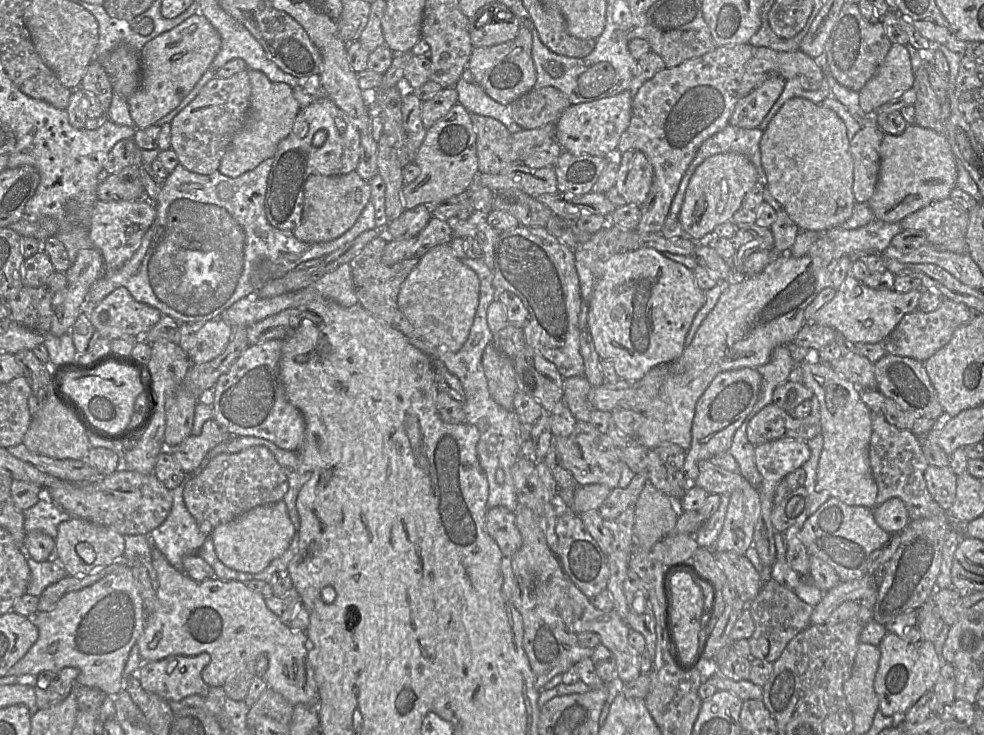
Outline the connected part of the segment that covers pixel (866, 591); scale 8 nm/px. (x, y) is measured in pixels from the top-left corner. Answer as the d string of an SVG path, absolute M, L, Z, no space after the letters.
M865 575L862 578L841 581L837 586L824 592L823 598L811 614L811 625L824 624L831 613L843 602L861 601L878 591L876 578Z

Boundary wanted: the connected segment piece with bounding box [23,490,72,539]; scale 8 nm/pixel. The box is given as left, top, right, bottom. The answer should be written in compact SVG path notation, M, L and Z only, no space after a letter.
M44 490L40 491L36 505L24 510L23 516L26 533L41 531L54 539L57 537L59 524L72 517L56 505L51 497L44 497Z

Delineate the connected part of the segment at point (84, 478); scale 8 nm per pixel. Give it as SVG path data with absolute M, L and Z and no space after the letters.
M23 443L6 448L9 453L36 466L42 472L68 482L88 482L103 476L83 460L54 459L31 452Z

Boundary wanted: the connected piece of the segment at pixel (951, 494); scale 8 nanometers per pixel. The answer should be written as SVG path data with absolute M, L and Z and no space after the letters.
M928 465L924 477L933 499L943 510L948 511L956 499L958 476L950 466Z

